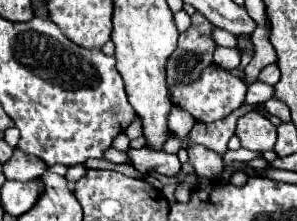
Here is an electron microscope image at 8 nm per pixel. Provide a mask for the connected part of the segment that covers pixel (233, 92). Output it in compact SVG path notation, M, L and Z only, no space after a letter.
M213 66L205 68L197 80L189 84L175 84L171 88L173 104L187 110L197 122L205 122L205 124L229 116L235 108L239 108L245 102L245 94L247 94L247 84L241 78L233 76L227 70L213 70Z

